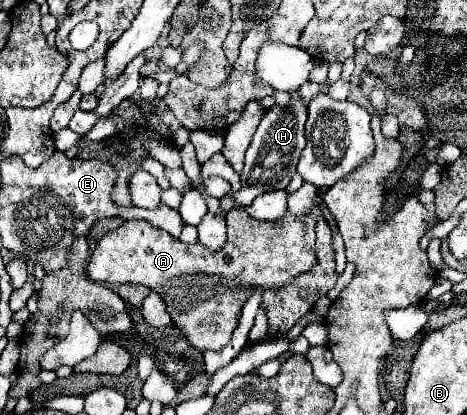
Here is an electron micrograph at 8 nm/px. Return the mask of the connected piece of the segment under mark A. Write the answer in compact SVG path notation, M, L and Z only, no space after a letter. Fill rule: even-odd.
M237 207L227 213L227 247L219 251L219 255L211 255L207 249L201 247L201 243L185 245L179 239L171 237L163 229L155 229L149 223L143 221L125 221L119 229L109 231L107 235L101 237L97 243L91 263L87 267L87 275L91 271L91 279L99 283L141 283L147 285L149 289L155 289L163 295L167 303L167 311L175 325L179 325L189 339L189 343L199 349L221 349L231 341L231 335L239 323L239 313L249 299L249 289L251 293L261 287L269 291L279 291L283 285L291 283L297 279L301 273L309 271L317 263L315 255L315 227L317 219L323 217L321 207L313 207L305 217L295 217L293 213L285 213L285 217L277 221L259 221L247 215L245 209Z

